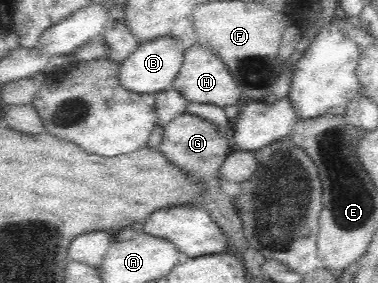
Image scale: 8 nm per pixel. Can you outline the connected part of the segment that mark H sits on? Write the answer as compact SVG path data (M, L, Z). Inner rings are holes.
M189 41L181 68L171 86L187 102L228 107L228 105L236 105L238 99L241 99L241 91L237 81L234 81L234 77L222 63L222 60L215 53L212 53L211 49L206 49L206 47L198 45L197 42Z

